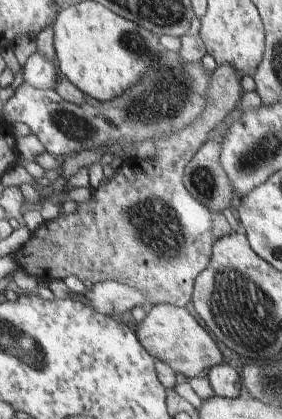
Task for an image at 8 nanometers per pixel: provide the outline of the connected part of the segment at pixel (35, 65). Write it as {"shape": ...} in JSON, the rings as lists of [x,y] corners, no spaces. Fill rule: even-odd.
{"shape":[[[35,52],[23,66],[23,82],[43,90],[56,90],[61,80],[61,72],[58,61],[48,60],[42,52]]]}

